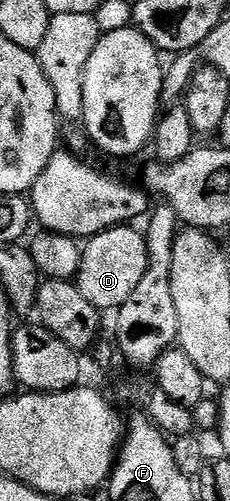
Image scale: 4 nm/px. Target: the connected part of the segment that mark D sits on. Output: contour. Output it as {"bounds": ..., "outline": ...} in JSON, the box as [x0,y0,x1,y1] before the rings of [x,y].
{"bounds":[74,226,148,310],"outline":[[[117,226],[107,228],[91,237],[83,245],[80,254],[80,268],[76,271],[74,283],[76,289],[90,302],[90,306],[101,310],[119,310],[134,294],[138,282],[142,282],[142,274],[148,265],[148,237],[136,226]]]}

